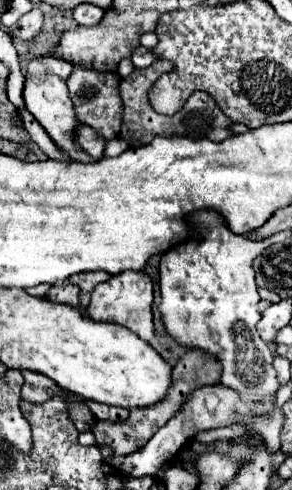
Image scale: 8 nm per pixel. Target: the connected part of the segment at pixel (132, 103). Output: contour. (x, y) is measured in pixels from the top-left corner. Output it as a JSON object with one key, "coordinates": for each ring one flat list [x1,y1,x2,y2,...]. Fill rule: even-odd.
{"coordinates":[[157,60,153,62,149,68,145,70,135,70,131,76,121,80,119,92,121,92,121,102,123,102,123,124,121,124,121,138,129,144,129,148,137,148,137,146,145,146,149,144,155,136,185,136,191,140,201,140,201,138,209,138,213,142,223,142,229,136,233,136,231,132,231,124,233,120,227,118,219,104,207,94,207,92,193,92,193,96,185,102,185,106,181,108,181,112,173,114,173,116,163,116,157,114,151,104,145,104,145,94,151,88,151,84,163,74,163,72,171,72,175,68,175,64,171,64,169,60]]}

